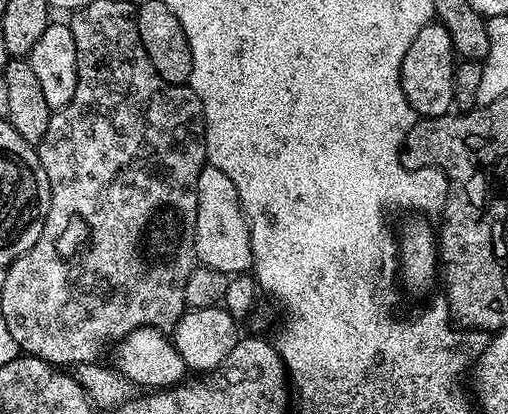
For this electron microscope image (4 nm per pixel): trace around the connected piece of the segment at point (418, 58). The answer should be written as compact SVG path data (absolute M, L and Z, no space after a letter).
M437 21L424 25L420 29L420 33L416 33L416 37L412 41L412 45L402 62L402 88L404 89L404 97L408 97L415 116L435 119L441 115L451 114L454 107L455 66L456 56L454 54L454 46L452 45L452 37L448 37L448 29L444 29L444 25Z

